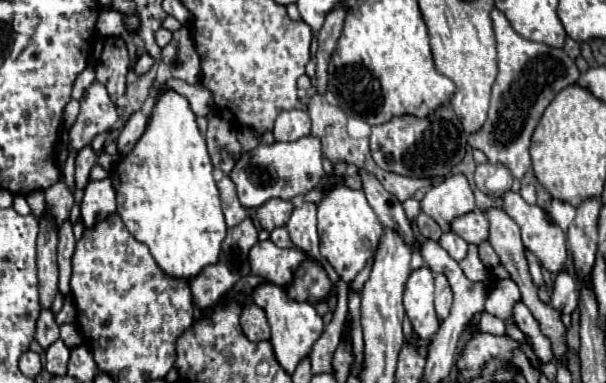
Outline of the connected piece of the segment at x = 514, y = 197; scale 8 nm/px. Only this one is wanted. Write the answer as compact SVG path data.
M505 192L501 198L503 210L517 222L521 228L521 238L527 250L531 250L543 268L557 274L563 270L567 260L567 236L555 224L549 222L545 212L535 204L527 204L519 194Z

